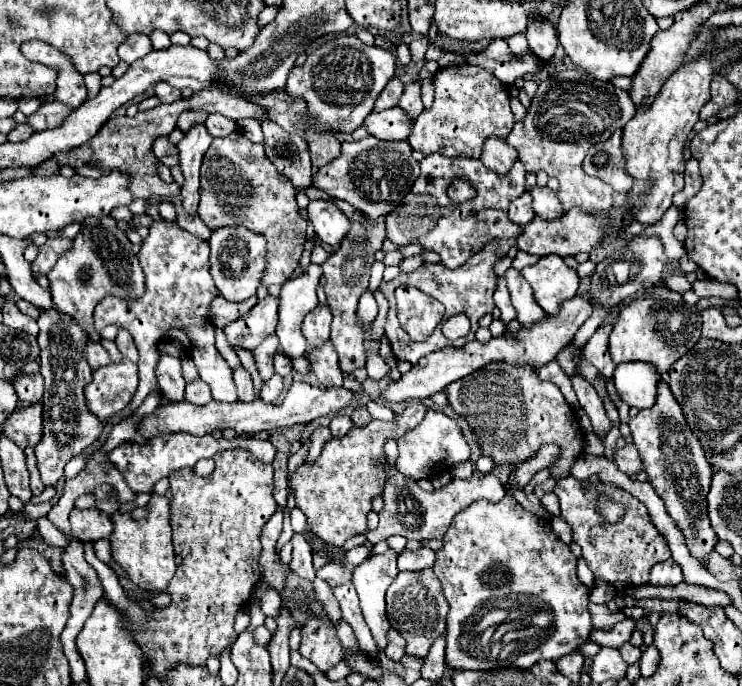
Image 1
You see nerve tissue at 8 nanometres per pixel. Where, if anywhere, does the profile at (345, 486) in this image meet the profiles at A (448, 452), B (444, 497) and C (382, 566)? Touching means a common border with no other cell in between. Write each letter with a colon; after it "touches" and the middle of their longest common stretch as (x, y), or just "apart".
A: touches (413, 427)
B: touches (386, 482)
C: apart

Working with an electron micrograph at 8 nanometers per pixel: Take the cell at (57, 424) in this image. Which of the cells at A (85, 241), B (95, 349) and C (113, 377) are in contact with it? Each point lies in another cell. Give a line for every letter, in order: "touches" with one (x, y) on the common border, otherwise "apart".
A: touches (74, 319)
B: touches (86, 355)
C: touches (85, 399)

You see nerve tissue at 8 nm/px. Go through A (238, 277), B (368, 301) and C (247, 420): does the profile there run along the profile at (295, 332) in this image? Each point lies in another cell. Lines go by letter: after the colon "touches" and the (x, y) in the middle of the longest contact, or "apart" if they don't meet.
A: apart
B: apart
C: apart

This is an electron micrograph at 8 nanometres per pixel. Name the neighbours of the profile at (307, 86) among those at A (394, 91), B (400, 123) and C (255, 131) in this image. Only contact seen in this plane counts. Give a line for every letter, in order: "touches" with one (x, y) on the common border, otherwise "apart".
A: touches (380, 92)
B: touches (367, 117)
C: apart

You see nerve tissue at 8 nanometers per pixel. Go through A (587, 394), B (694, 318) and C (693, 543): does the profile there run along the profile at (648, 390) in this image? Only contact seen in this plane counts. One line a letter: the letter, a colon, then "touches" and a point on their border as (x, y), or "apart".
A: apart
B: touches (643, 362)
C: touches (655, 397)

